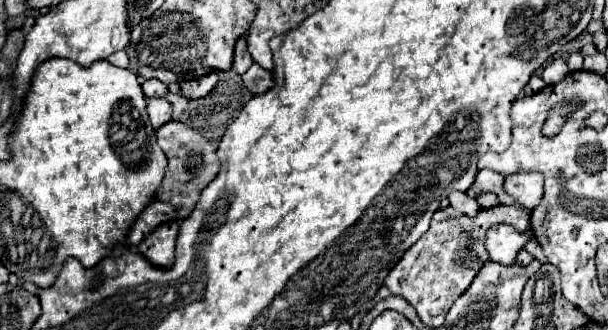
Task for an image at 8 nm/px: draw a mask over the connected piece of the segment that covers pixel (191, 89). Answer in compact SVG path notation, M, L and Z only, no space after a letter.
M211 72L211 74L207 74L205 78L199 78L199 80L179 82L181 94L183 94L185 98L189 98L189 100L199 100L199 98L207 96L207 94L215 88L217 80L219 80L219 74L217 74L217 72Z

